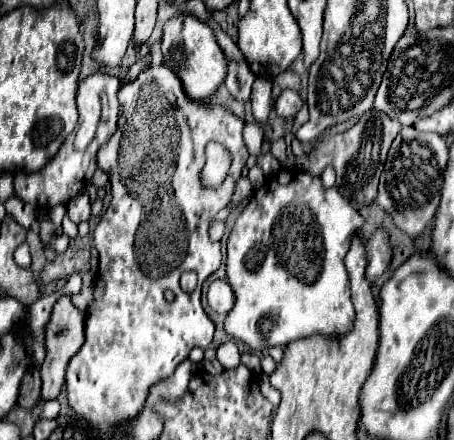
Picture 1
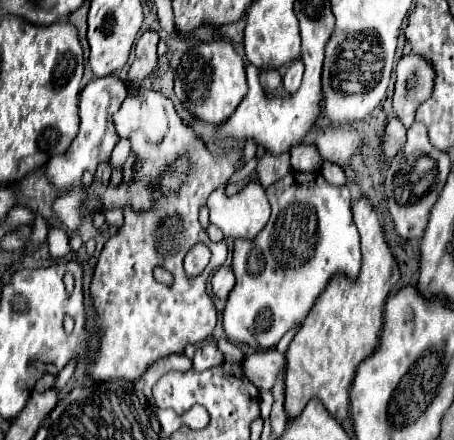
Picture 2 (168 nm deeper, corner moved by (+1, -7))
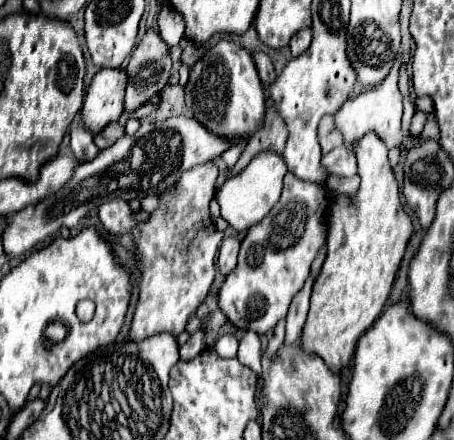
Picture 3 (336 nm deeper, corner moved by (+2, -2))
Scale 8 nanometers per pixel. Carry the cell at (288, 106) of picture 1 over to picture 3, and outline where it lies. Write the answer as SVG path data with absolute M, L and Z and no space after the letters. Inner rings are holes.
M305 28L301 32L297 32L293 38L291 38L291 58L297 58L301 56L305 50L309 50L309 44L311 44L311 28Z

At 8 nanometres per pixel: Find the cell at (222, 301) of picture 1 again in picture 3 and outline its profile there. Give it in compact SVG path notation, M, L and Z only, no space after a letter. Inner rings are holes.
M225 238L221 248L219 248L219 258L217 258L217 268L223 276L231 274L237 266L237 252L239 252L239 240L237 238Z

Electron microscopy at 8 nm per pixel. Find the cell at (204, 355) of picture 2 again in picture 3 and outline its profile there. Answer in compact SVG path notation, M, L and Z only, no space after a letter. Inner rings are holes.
M199 330L195 334L191 334L189 342L185 346L181 346L181 360L189 360L189 358L195 358L197 354L205 352L205 332Z

